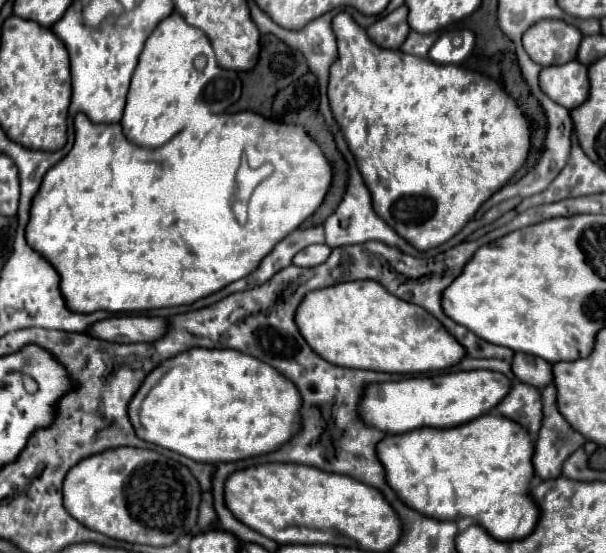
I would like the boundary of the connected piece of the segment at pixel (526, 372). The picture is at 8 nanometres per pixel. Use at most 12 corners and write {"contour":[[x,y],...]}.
{"contour":[[514,354],[512,370],[520,382],[552,384],[552,364],[532,354]]}

